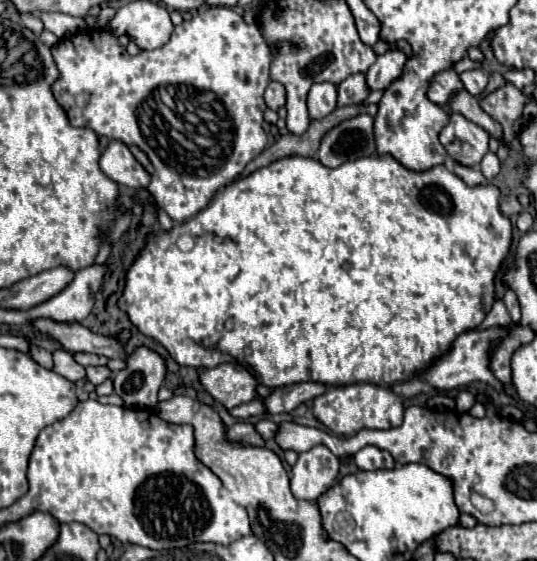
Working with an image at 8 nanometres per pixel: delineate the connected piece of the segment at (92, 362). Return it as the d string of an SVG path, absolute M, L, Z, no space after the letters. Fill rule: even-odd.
M84 352L74 354L74 358L76 358L76 362L82 364L82 366L104 366L104 364L108 362L108 358L104 358L104 356L98 356L98 354L84 354Z

